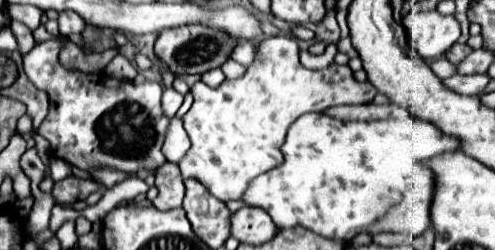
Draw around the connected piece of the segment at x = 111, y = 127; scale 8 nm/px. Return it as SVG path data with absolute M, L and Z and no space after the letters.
M52 38L48 42L36 44L32 52L24 56L24 70L30 82L48 94L48 116L38 128L38 134L50 142L50 152L56 158L70 162L80 170L98 170L98 168L112 168L120 172L138 172L142 168L160 168L166 158L162 154L162 142L166 136L168 118L160 108L162 86L158 82L122 82L110 78L106 74L84 74L80 70L68 70L60 64L60 50L64 42L60 38Z

